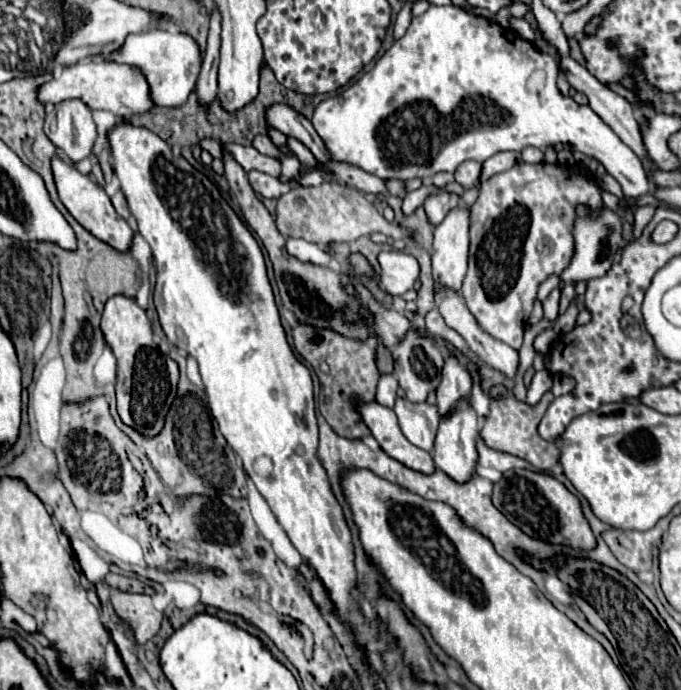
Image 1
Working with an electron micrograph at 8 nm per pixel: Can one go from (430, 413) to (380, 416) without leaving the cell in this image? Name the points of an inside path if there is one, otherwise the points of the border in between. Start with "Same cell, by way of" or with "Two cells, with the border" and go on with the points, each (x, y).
Two cells, with the border (393, 408), (404, 436), (414, 446), (432, 453)

